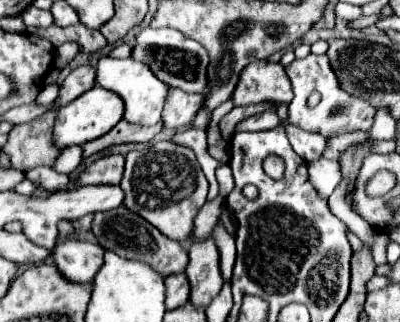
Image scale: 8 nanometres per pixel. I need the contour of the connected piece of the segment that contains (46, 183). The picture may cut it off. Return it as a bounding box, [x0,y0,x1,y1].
[26,166,70,192]

